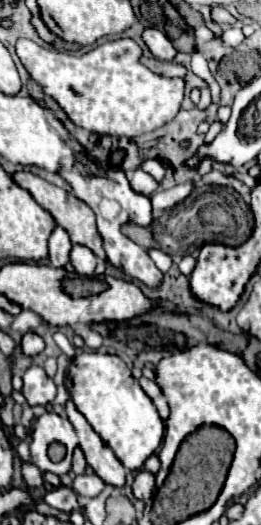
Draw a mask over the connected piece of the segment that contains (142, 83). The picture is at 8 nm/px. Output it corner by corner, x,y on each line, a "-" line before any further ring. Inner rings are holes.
30,39
16,43
16,55
32,81
52,97
66,115
94,135
136,137
166,125
176,117
184,97
182,79
166,79
140,63
142,49
134,39
108,41
84,55
44,49

